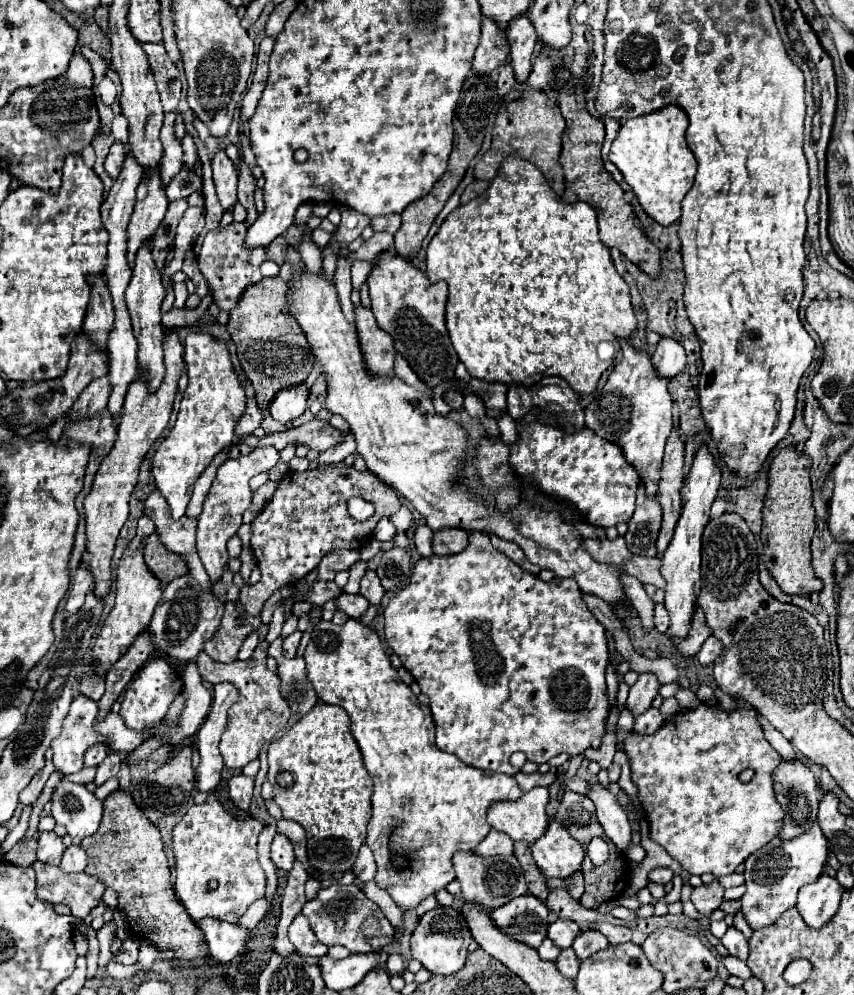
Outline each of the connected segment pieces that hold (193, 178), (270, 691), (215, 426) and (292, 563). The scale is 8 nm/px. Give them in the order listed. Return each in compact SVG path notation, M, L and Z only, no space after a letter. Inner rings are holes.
M180 170L180 174L168 184L166 188L166 196L168 200L178 200L178 198L188 198L192 192L200 190L202 186L202 178L192 172L192 170Z
M262 640L254 648L248 662L234 660L230 664L212 662L212 658L202 652L196 660L198 672L204 682L216 680L216 682L232 682L240 692L240 704L232 704L230 712L230 728L226 728L226 746L220 746L220 754L224 758L224 764L232 770L244 768L248 762L258 758L258 750L264 742L272 740L278 730L282 730L290 718L290 708L286 700L280 696L280 680L274 672L266 668L266 656L268 656L268 642Z
M190 330L184 344L184 360L188 370L188 388L180 402L180 412L168 438L160 442L152 456L152 476L156 490L166 498L172 520L184 516L192 496L194 482L212 462L212 458L226 448L234 438L234 428L244 412L246 396L238 384L226 344L214 340L206 332Z
M344 462L318 466L304 472L288 472L280 482L270 502L252 522L252 550L262 574L260 582L240 590L240 602L244 606L242 626L258 628L264 602L280 588L294 586L306 574L310 574L320 560L334 548L358 550L368 536L372 536L380 516L390 518L400 508L400 496L394 488L380 482L370 470L356 470ZM352 496L362 496L376 506L376 514L366 522L356 522L346 510L346 502Z

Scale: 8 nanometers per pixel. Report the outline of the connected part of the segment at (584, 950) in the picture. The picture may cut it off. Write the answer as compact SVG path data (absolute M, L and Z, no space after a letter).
M582 932L576 940L574 940L574 944L572 944L572 948L574 948L574 952L576 952L576 956L580 958L580 960L586 960L588 956L592 956L594 952L598 952L598 950L604 950L604 948L608 948L610 944L608 944L608 938L602 934L602 932Z

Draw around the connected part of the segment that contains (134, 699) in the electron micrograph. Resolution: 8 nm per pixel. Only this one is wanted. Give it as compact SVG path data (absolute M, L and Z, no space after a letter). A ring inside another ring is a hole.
M152 658L148 660L140 672L134 676L134 680L128 684L126 692L124 692L124 700L122 700L122 708L120 708L120 716L124 716L126 724L134 730L146 730L150 726L156 726L168 712L168 706L172 704L172 700L180 694L182 690L182 680L178 678L178 674L168 666L168 662L164 658Z

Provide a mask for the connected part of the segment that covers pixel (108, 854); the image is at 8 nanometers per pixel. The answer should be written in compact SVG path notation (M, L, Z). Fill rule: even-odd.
M116 790L104 800L104 816L96 834L82 840L82 848L88 854L86 872L104 880L106 886L118 892L120 910L128 916L130 932L134 936L146 936L158 950L174 950L178 962L204 964L206 944L196 928L196 922L188 916L186 908L176 900L170 886L170 868L164 854L164 844L158 828L144 816L134 804L130 792Z

